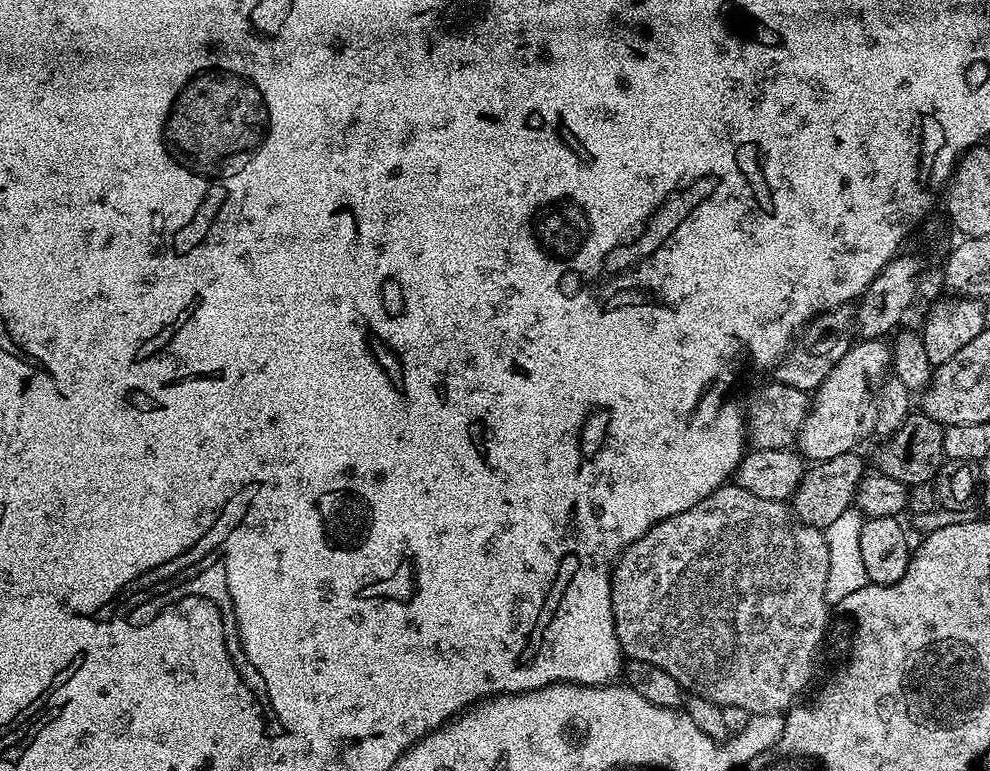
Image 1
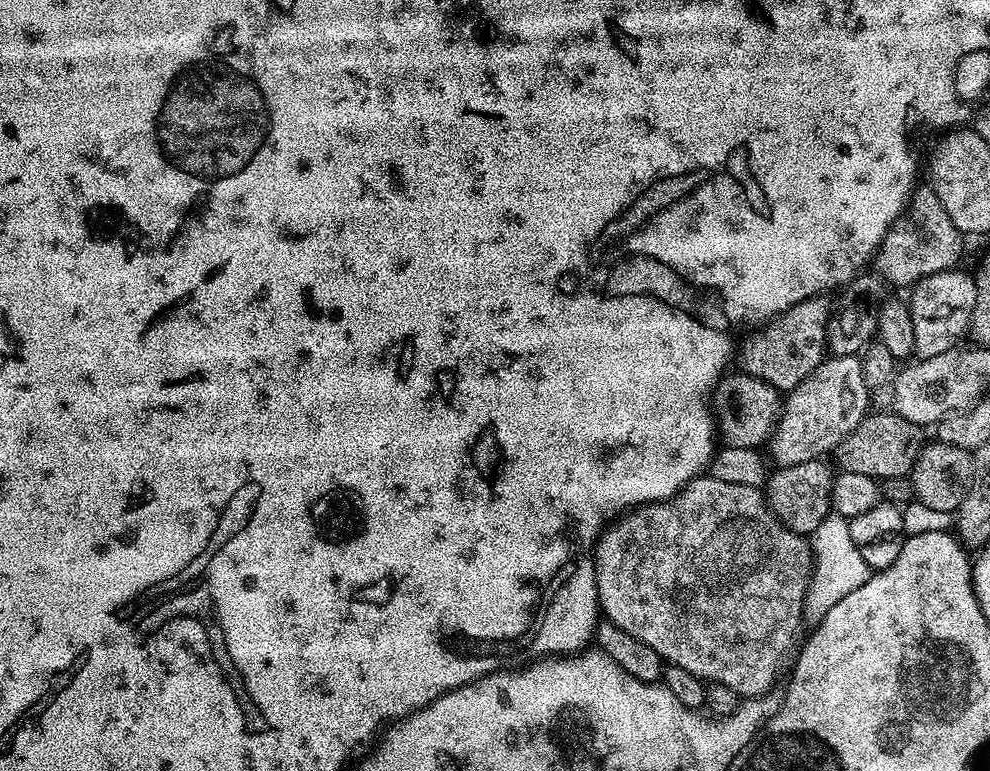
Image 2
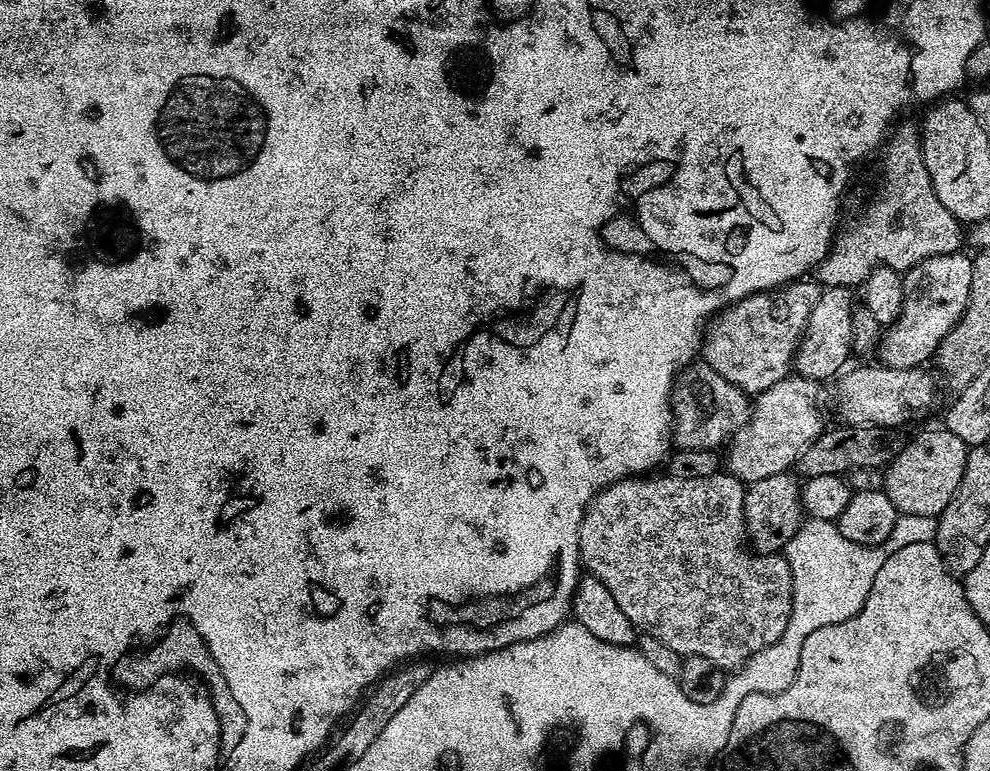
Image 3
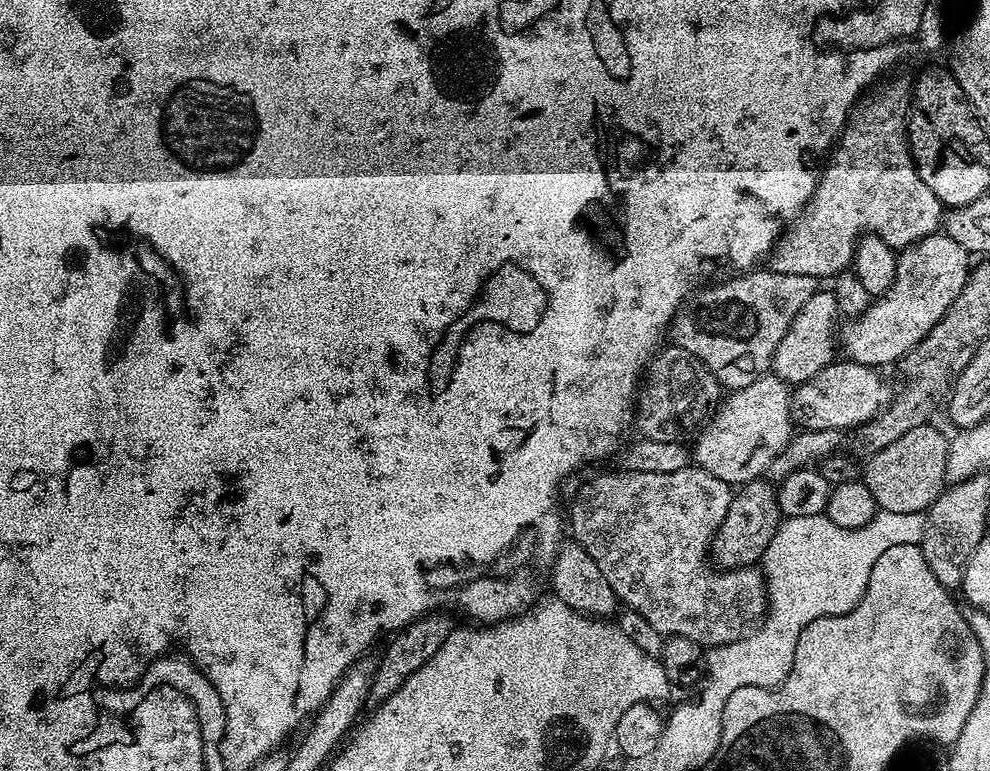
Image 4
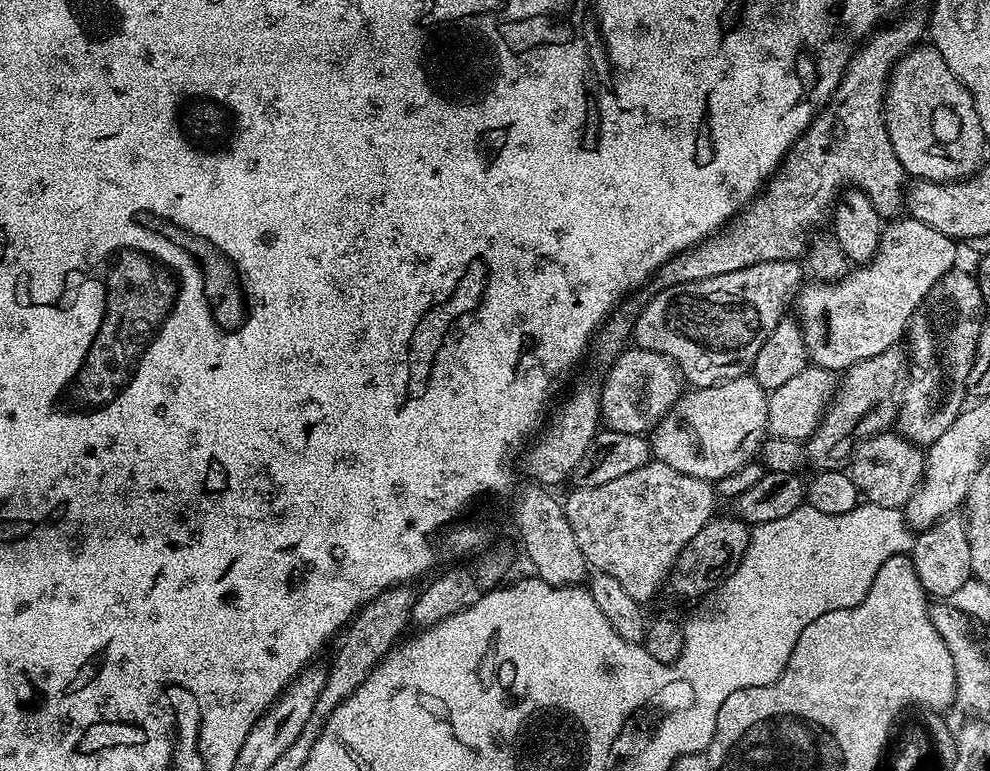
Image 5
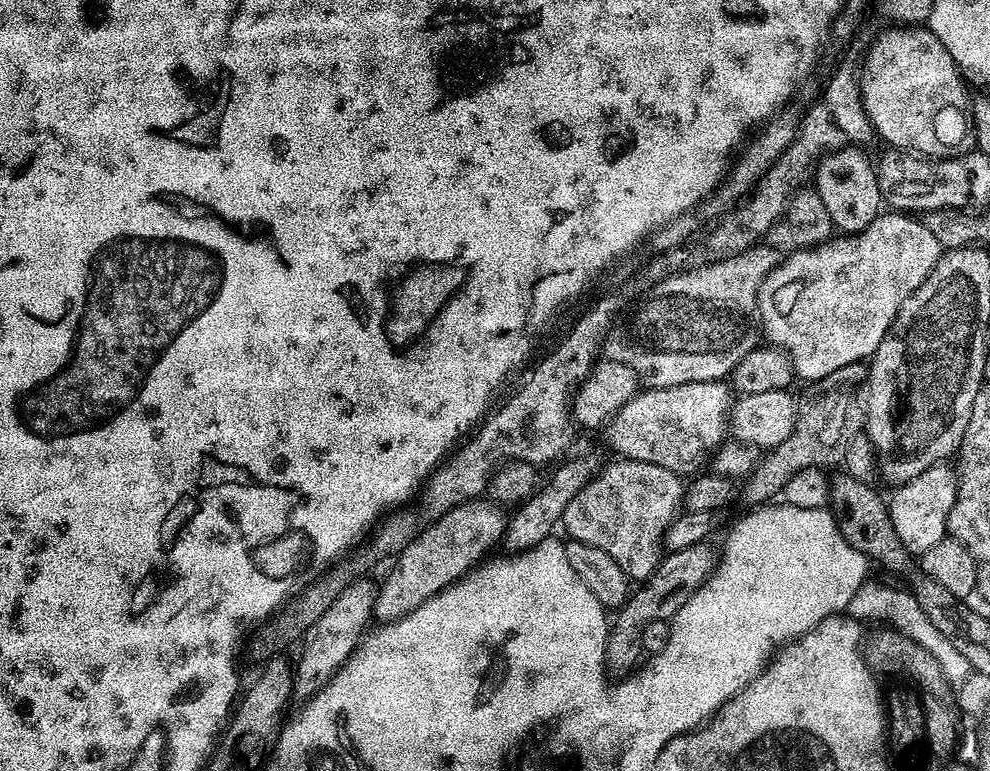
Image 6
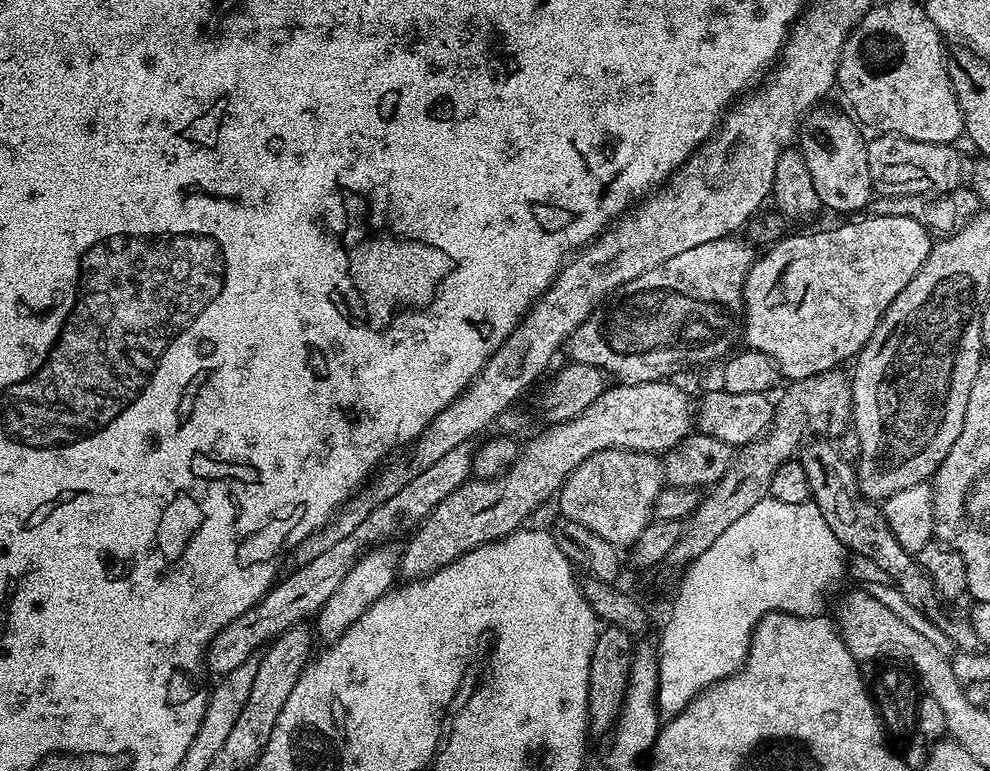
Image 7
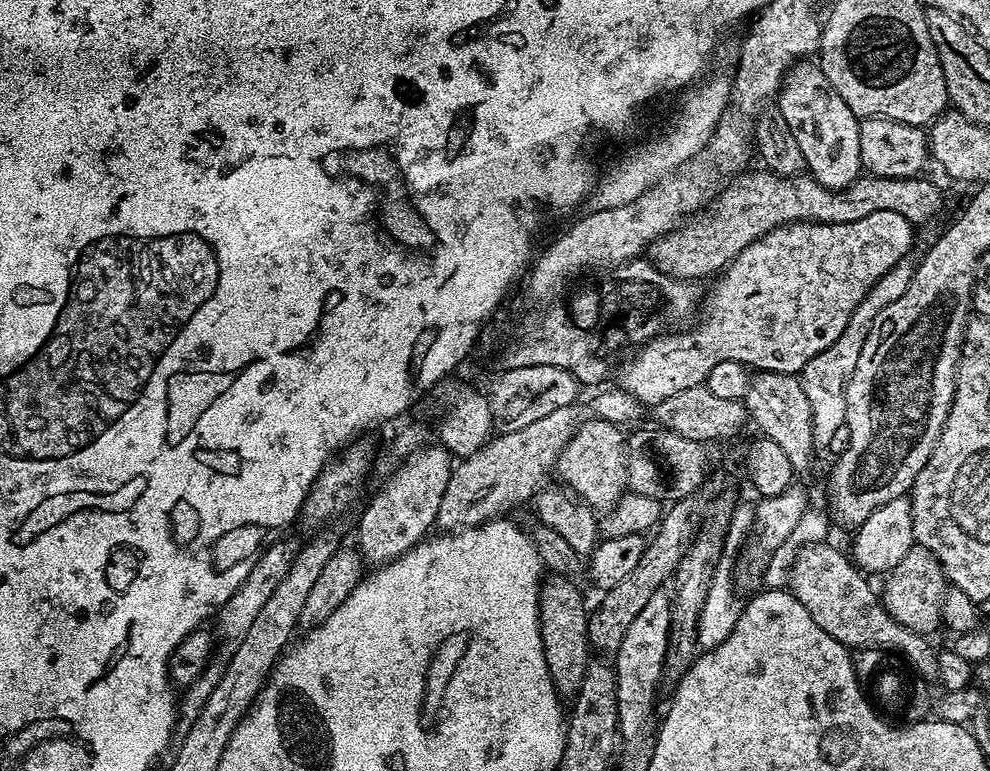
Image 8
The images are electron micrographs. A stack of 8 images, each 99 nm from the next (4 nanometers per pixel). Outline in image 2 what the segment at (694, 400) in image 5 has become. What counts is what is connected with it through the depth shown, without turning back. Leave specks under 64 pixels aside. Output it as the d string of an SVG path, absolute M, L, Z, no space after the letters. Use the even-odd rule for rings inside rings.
M859 355L825 359L824 363L819 364L797 388L793 388L783 397L780 415L770 437L773 465L785 468L827 457L827 452L828 455L835 453L838 442L842 442L842 438L846 438L846 434L850 434L850 430L854 430L864 421L864 417L869 415L868 396L870 389L863 376Z

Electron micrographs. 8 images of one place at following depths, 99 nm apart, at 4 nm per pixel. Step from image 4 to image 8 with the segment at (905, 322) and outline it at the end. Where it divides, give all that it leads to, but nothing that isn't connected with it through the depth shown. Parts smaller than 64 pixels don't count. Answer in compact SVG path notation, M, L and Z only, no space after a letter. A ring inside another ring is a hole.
M878 210L875 214L866 214L866 218L858 218L858 222L784 224L770 230L770 234L750 242L746 250L719 273L720 281L706 296L708 317L689 332L672 330L639 345L621 366L618 387L641 405L655 406L666 398L674 398L681 390L703 384L710 370L722 362L738 362L762 372L798 374L810 358L838 342L838 334L842 334L846 322L850 322L850 314L854 314L858 302L866 298L874 282L909 255L912 232L914 225L902 214L894 214L894 210Z

